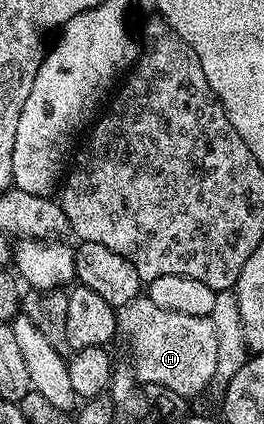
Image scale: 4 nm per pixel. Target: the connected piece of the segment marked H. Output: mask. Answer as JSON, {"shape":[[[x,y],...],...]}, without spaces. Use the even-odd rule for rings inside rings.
{"shape":[[[140,296],[118,307],[117,330],[131,345],[130,369],[140,383],[148,382],[159,390],[169,389],[188,400],[212,383],[217,368],[217,328],[213,328],[211,318],[165,312],[153,300]]]}

